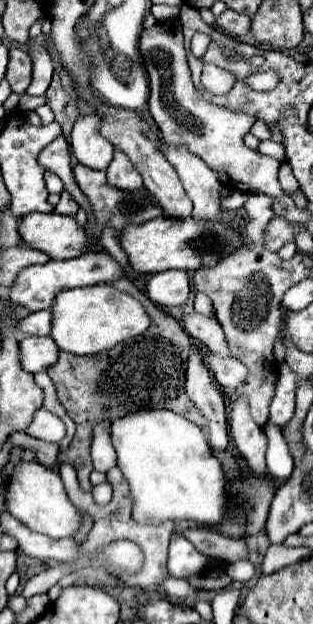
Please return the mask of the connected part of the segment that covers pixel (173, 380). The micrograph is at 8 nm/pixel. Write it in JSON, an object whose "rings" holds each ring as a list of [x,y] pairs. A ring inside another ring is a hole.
{"rings":[[[126,277],[112,283],[120,291],[136,297],[148,315],[152,317],[152,325],[146,333],[140,337],[132,337],[106,353],[98,353],[92,357],[78,357],[70,355],[66,351],[60,353],[60,359],[56,365],[48,367],[48,375],[52,377],[58,399],[72,417],[72,421],[78,425],[76,435],[66,451],[58,453],[58,465],[70,463],[78,471],[80,487],[86,491],[92,491],[92,483],[88,479],[92,467],[90,459],[90,445],[92,445],[92,429],[96,423],[112,423],[128,413],[134,413],[136,409],[168,409],[174,411],[196,425],[204,427],[206,419],[202,419],[202,413],[194,407],[194,403],[188,399],[184,391],[186,383],[186,359],[192,351],[190,337],[184,331],[182,323],[164,313],[156,303],[152,303],[132,281]]]}

